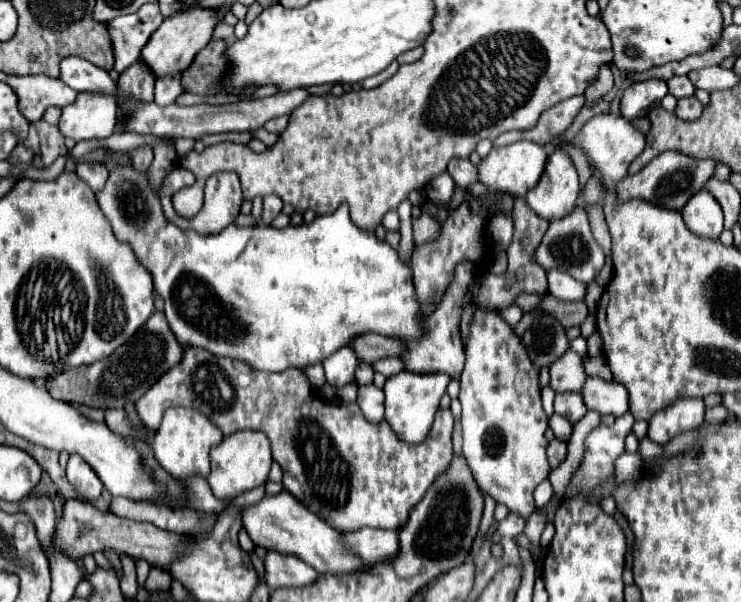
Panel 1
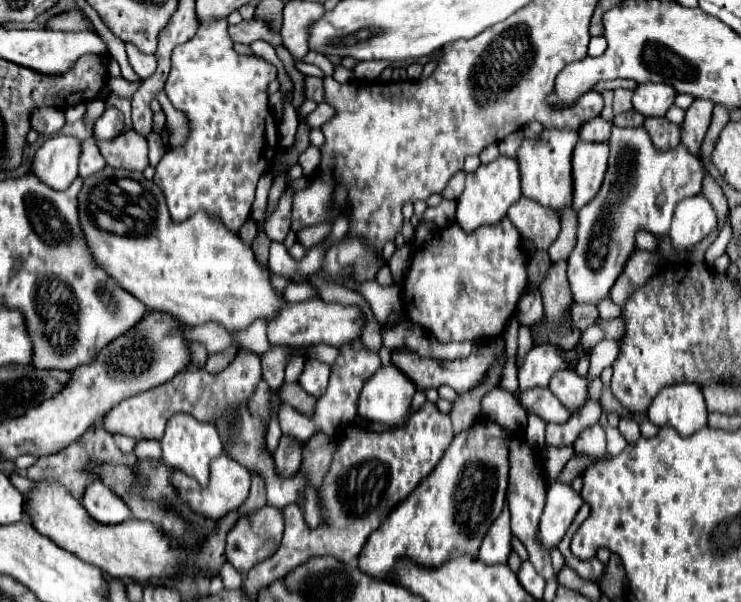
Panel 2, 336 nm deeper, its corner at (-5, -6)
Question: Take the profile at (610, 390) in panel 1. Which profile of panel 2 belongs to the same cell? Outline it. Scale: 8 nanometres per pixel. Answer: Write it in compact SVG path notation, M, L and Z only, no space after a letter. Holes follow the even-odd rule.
M573 369L557 371L549 383L549 389L559 397L559 401L569 409L577 411L587 403L587 379L577 375Z

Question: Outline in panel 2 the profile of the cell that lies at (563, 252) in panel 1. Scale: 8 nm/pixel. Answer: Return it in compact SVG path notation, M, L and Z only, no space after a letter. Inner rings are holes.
M613 127L609 145L611 157L605 183L597 197L579 211L577 245L567 259L569 283L577 303L597 305L605 299L635 249L635 231L647 229L653 235L667 233L675 205L689 195L701 193L703 165L683 145L659 153L643 127Z

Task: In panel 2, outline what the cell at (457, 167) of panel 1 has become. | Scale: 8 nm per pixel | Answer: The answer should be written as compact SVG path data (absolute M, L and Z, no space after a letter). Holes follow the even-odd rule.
M459 171L455 177L449 179L449 183L447 183L447 187L443 189L441 195L445 199L459 199L463 189L465 189L465 171Z

